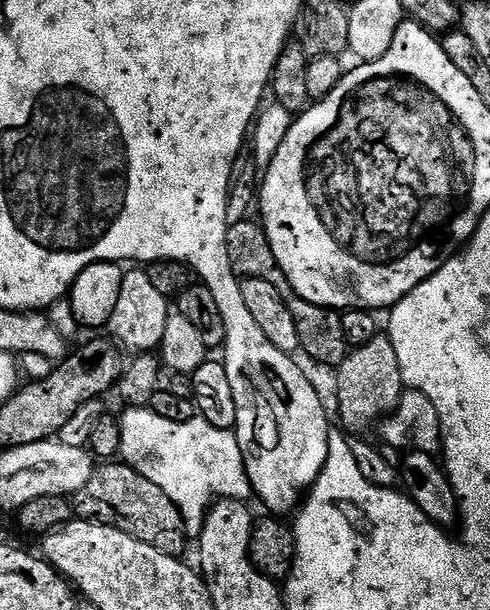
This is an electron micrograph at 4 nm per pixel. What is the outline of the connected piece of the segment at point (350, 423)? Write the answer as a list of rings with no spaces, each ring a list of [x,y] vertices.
[[[386,335],[375,336],[364,346],[352,348],[346,359],[337,366],[336,373],[339,373],[335,377],[335,401],[339,404],[339,421],[344,425],[342,428],[348,434],[355,433],[351,435],[366,434],[363,432],[370,425],[378,426],[384,417],[390,417],[405,392],[405,386],[401,379],[401,365],[397,363],[397,351],[393,351],[391,338]]]

